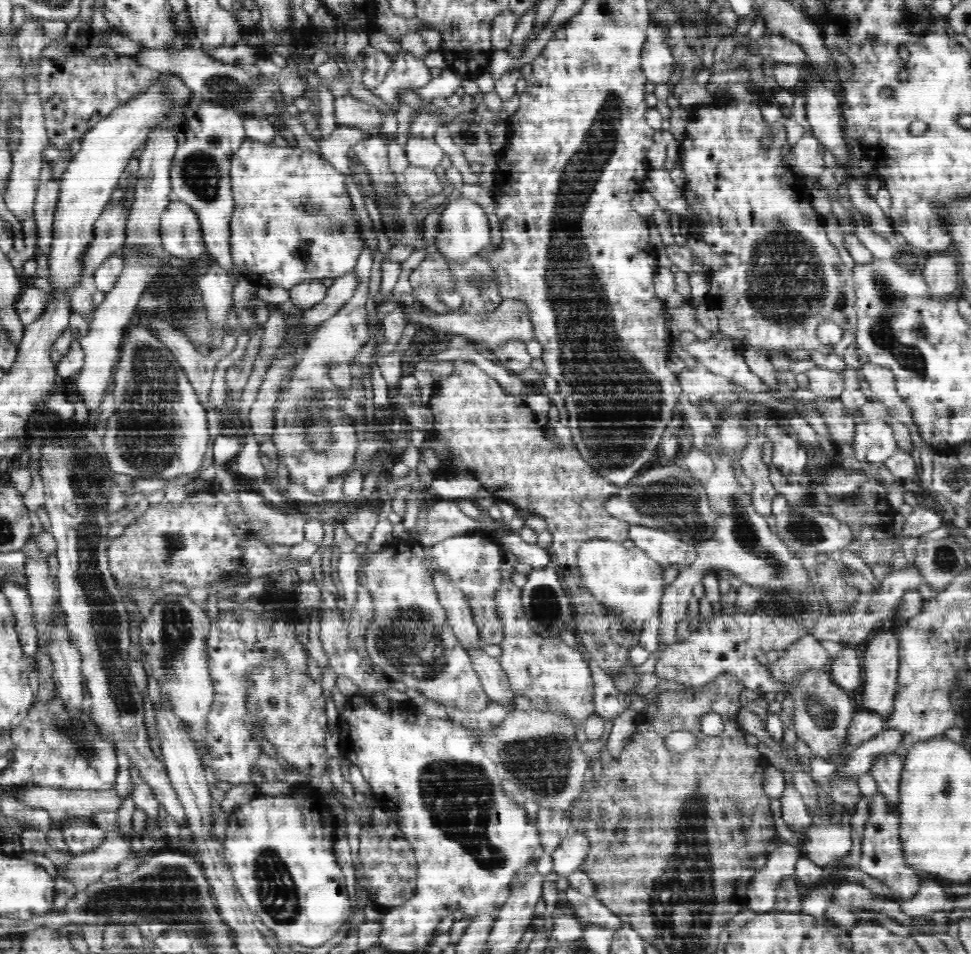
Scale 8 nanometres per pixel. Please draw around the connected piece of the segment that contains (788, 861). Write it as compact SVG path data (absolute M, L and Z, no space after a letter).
M782 842L780 846L782 848L778 848L776 852L772 852L768 856L766 866L758 868L758 872L754 874L754 878L748 886L748 898L750 898L748 908L750 910L760 908L764 912L772 912L776 906L780 882L794 874L801 850L785 842Z

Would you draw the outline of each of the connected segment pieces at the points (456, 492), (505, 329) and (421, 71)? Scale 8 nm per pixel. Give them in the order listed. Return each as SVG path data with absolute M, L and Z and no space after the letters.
M458 472L452 478L434 478L428 488L431 500L459 501L470 498L480 490L480 482L474 476L464 476Z
M508 298L508 300L502 299L502 302L499 304L500 306L498 306L494 312L484 315L470 315L464 310L451 311L450 313L437 315L427 312L423 308L416 310L411 306L409 300L403 301L401 299L397 305L398 308L403 309L406 323L412 318L418 325L423 324L435 329L441 338L460 334L460 336L467 338L468 342L471 341L475 342L475 344L480 344L480 346L483 346L483 348L486 348L489 352L493 352L498 346L504 346L508 340L523 340L527 342L534 339L528 306L526 306L524 302L514 300L513 298Z
M394 38L394 44L400 51L393 60L392 68L372 90L372 94L379 96L386 105L395 106L395 110L402 106L399 95L402 90L416 90L428 86L432 82L430 69L426 67L422 58L414 58L403 52L399 40Z

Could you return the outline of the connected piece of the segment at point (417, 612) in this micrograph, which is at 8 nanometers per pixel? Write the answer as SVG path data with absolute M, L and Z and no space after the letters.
M416 542L366 552L366 563L358 569L357 581L370 592L374 604L374 620L364 636L371 666L447 708L482 712L491 700L438 602L431 572L423 568L423 556L423 546Z

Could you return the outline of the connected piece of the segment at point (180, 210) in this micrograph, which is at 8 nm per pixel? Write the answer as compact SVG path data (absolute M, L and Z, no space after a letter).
M172 201L161 215L161 242L170 257L198 260L206 255L198 215L180 201Z

